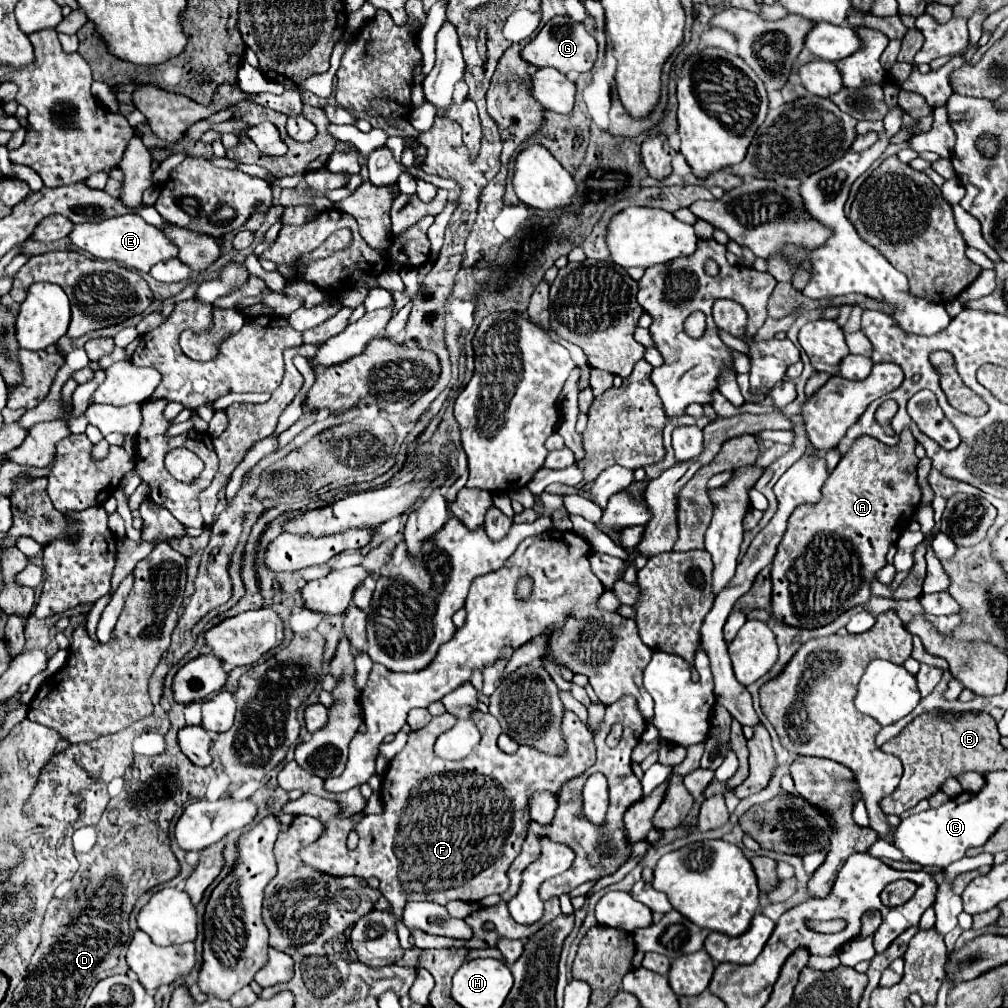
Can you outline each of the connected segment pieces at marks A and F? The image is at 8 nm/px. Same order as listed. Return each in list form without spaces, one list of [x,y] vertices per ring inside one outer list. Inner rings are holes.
[[[902,432],[898,446],[878,444],[878,440],[870,436],[860,436],[822,486],[822,500],[794,510],[772,564],[772,614],[778,622],[794,628],[820,628],[850,608],[868,604],[872,596],[870,582],[876,578],[876,572],[886,566],[890,546],[896,544],[900,534],[908,528],[920,504],[922,494],[916,484],[918,458],[914,446],[912,432]]]
[[[566,710],[564,714],[562,732],[568,738],[568,754],[562,758],[542,756],[534,752],[534,748],[522,745],[514,756],[506,756],[496,744],[498,736],[502,734],[498,720],[482,712],[476,712],[474,718],[478,718],[478,730],[482,732],[480,746],[466,760],[458,760],[458,762],[442,760],[434,754],[436,738],[454,726],[454,716],[448,716],[448,712],[442,716],[434,716],[426,728],[418,732],[410,732],[406,746],[392,758],[388,772],[384,774],[384,784],[382,784],[384,812],[380,816],[362,816],[362,820],[354,824],[351,818],[338,818],[338,804],[334,800],[318,798],[312,794],[304,794],[300,800],[288,802],[284,806],[284,812],[294,810],[298,814],[310,814],[322,820],[324,824],[322,836],[314,844],[302,848],[300,852],[306,864],[330,876],[376,876],[380,880],[380,892],[390,902],[390,910],[386,912],[374,910],[374,916],[370,916],[368,912],[366,916],[362,916],[362,920],[356,922],[350,936],[352,948],[358,954],[360,962],[364,962],[370,968],[396,964],[404,956],[404,950],[400,948],[398,934],[396,934],[396,922],[402,918],[402,908],[408,902],[428,900],[428,898],[440,900],[442,892],[448,892],[450,900],[480,902],[490,894],[506,892],[508,890],[506,870],[512,864],[512,860],[520,854],[522,842],[530,826],[528,798],[534,792],[544,792],[544,790],[548,790],[552,796],[558,796],[566,782],[570,782],[574,776],[580,776],[586,768],[590,768],[596,762],[594,736],[574,712]],[[352,830],[356,830],[360,836],[356,850],[348,850],[346,844],[348,834]]]

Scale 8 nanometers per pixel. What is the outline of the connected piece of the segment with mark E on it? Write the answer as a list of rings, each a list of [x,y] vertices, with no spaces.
[[[126,214],[116,216],[110,220],[102,220],[98,224],[80,224],[74,226],[74,232],[70,234],[72,244],[82,248],[84,252],[96,256],[98,260],[112,260],[120,262],[132,270],[138,272],[150,272],[154,264],[158,264],[164,258],[176,258],[178,246],[158,228],[144,222],[138,214]]]

